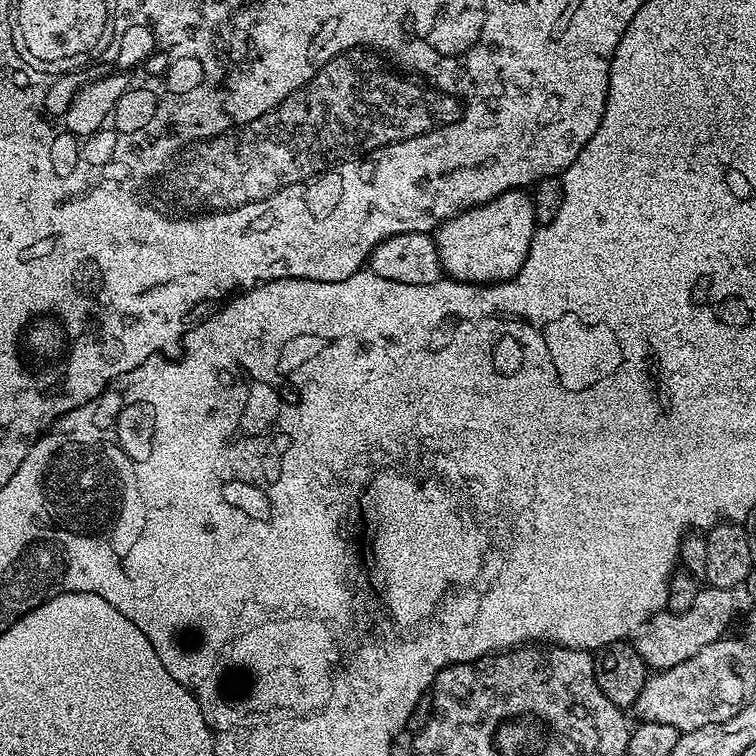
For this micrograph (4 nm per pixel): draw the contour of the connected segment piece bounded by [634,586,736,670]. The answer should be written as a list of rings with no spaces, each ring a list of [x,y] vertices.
[[[701,587],[694,598],[694,606],[685,612],[657,612],[635,633],[634,643],[645,665],[652,670],[663,670],[678,666],[694,658],[703,648],[710,646],[725,635],[728,623],[736,612],[736,600],[733,589]]]

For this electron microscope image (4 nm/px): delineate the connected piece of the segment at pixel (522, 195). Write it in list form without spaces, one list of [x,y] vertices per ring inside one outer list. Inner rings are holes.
[[[527,191],[507,192],[485,204],[468,208],[454,218],[445,220],[434,233],[440,266],[445,277],[467,284],[497,284],[514,278],[522,270],[528,257],[532,235],[537,230],[532,197]]]

